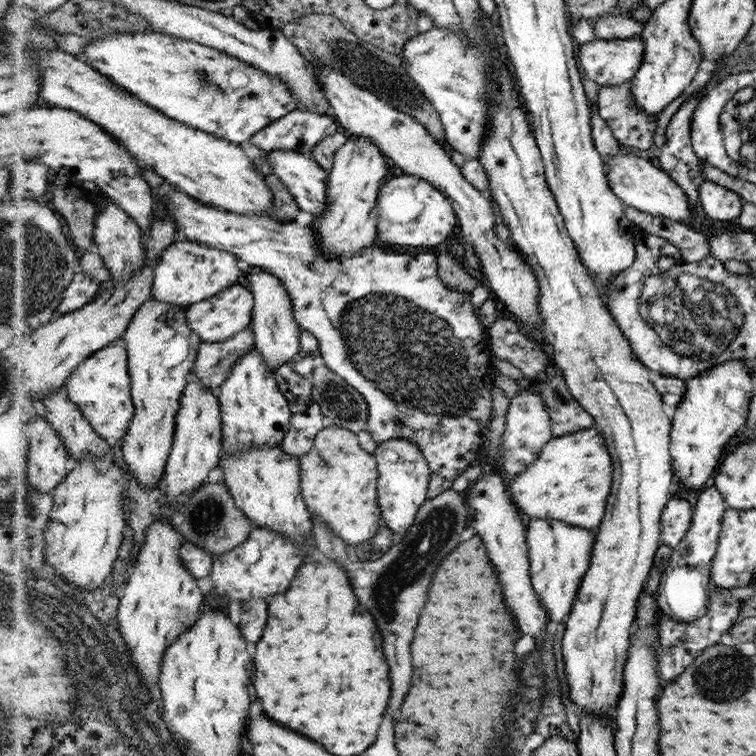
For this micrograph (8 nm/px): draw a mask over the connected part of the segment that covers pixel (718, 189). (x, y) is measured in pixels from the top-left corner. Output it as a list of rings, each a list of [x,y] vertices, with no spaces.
[[[709,181],[697,189],[699,211],[718,221],[736,221],[742,215],[744,200],[736,192]]]

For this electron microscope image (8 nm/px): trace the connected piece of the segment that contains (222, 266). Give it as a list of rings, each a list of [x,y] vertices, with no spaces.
[[[179,239],[162,253],[154,279],[153,296],[159,302],[180,306],[196,305],[198,302],[217,297],[224,290],[241,282],[243,263],[238,255],[212,247],[208,243]]]

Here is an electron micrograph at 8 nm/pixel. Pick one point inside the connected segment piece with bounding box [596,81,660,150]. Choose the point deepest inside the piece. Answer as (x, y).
(630, 124)

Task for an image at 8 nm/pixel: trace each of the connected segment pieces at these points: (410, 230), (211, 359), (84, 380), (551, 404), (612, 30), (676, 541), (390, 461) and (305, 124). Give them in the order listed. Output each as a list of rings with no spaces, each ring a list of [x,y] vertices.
[[[406,174],[392,176],[380,191],[378,244],[389,246],[426,246],[444,242],[458,226],[458,218],[448,196],[425,179]]]
[[[252,326],[224,342],[211,343],[204,340],[193,377],[200,378],[206,390],[220,396],[222,386],[229,380],[234,366],[256,346],[257,338]]]
[[[121,342],[100,350],[89,358],[69,379],[66,385],[70,398],[80,404],[80,410],[86,414],[96,432],[110,442],[124,440],[129,434],[137,406],[133,396],[133,375],[130,374],[129,350]]]
[[[562,374],[552,376],[546,382],[534,381],[529,383],[531,390],[538,394],[550,414],[553,437],[581,432],[595,426],[595,419],[574,398]]]
[[[604,14],[598,17],[591,26],[596,32],[596,39],[630,39],[635,34],[642,34],[646,22],[640,22],[632,16]]]
[[[674,494],[666,504],[661,516],[661,544],[670,546],[673,550],[685,539],[693,524],[694,506],[686,499]]]
[[[396,438],[382,442],[373,453],[377,459],[377,494],[382,512],[382,525],[386,526],[395,540],[400,540],[416,520],[417,512],[428,500],[431,471],[424,452],[417,443]]]
[[[296,109],[266,126],[250,141],[266,153],[272,150],[294,150],[310,155],[318,142],[336,133],[336,130],[334,116]]]

